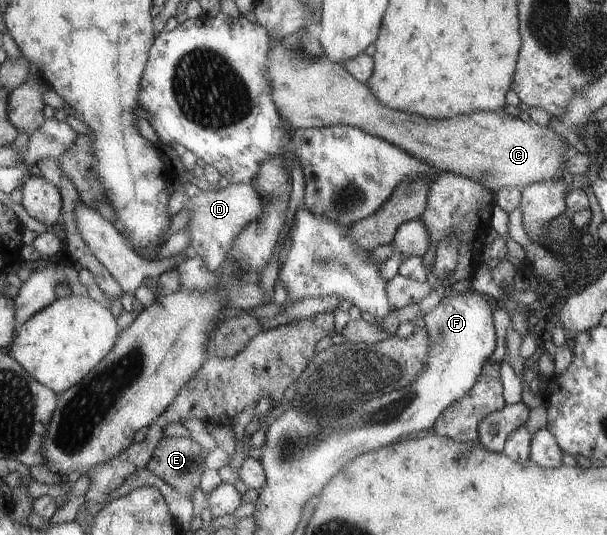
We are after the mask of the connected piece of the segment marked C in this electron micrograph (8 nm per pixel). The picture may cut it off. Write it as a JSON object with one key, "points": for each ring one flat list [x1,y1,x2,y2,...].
{"points":[[296,31,283,39,272,39,271,48,274,52,274,66,268,66,270,70,268,74,272,74,272,86,276,86,274,104,292,130,352,125,367,131,370,135,395,143,402,150,428,161,439,171,452,171,472,180,482,179,492,192,507,186,519,186,523,190,524,187,540,181,559,181,568,176,563,174,567,158,573,156,578,149,583,149,582,146,573,146,563,136,545,126,537,125,532,121,528,124,524,123,520,118,505,111,480,110,447,119,433,119,384,106,367,83,361,83,347,67,340,63,333,63,327,57,327,52,319,41,318,35]]}

